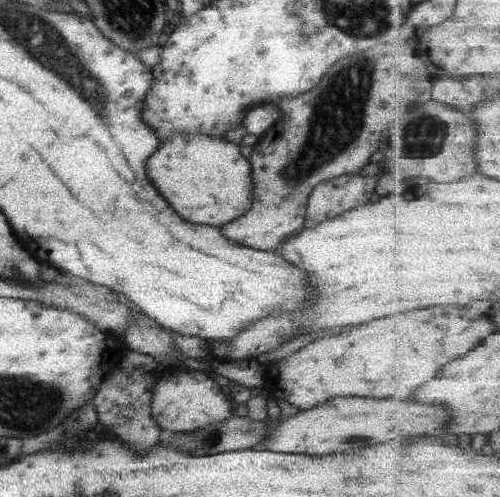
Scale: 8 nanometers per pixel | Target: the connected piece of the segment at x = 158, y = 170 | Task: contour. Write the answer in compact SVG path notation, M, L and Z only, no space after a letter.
M176 134L150 156L146 174L162 198L174 208L178 216L182 216L182 220L192 224L224 226L253 206L250 200L250 190L253 189L251 166L239 149L240 146L222 142L218 138Z

